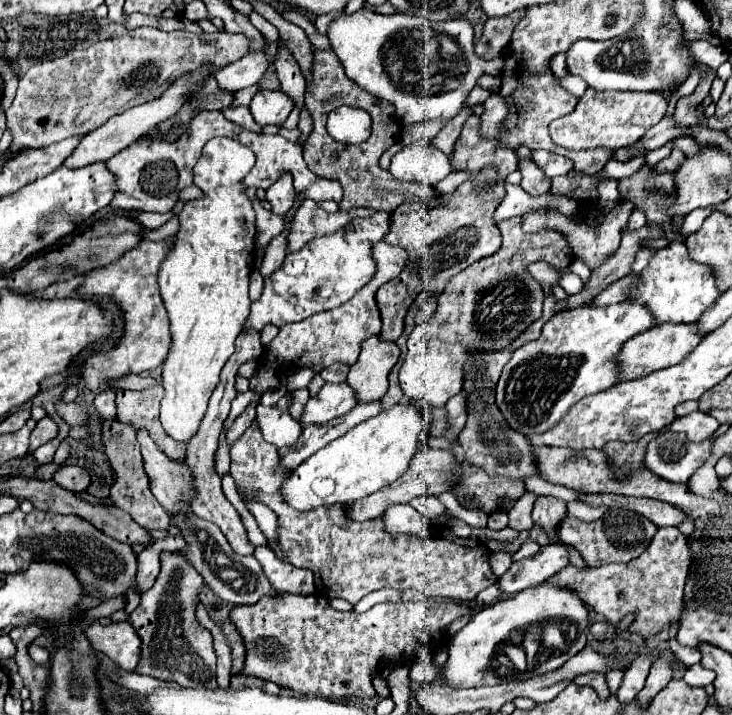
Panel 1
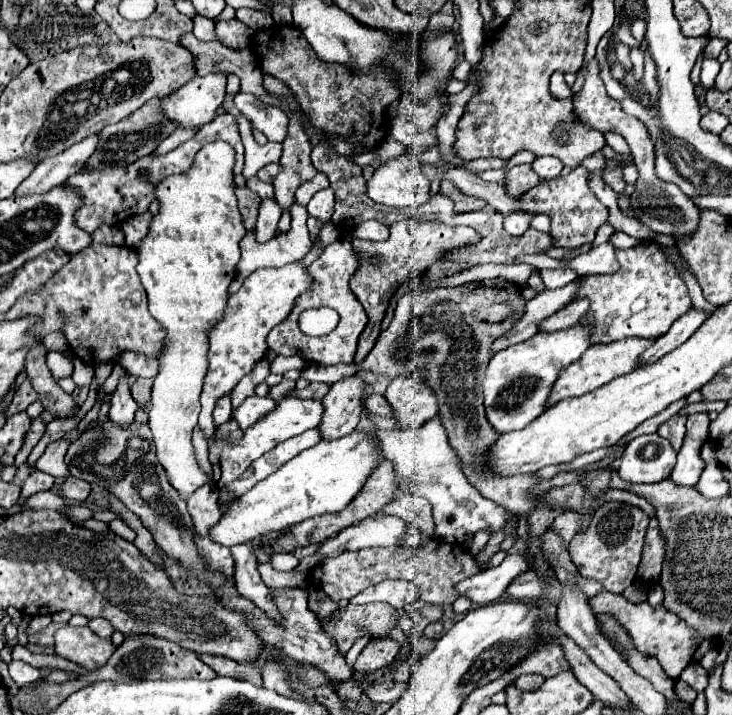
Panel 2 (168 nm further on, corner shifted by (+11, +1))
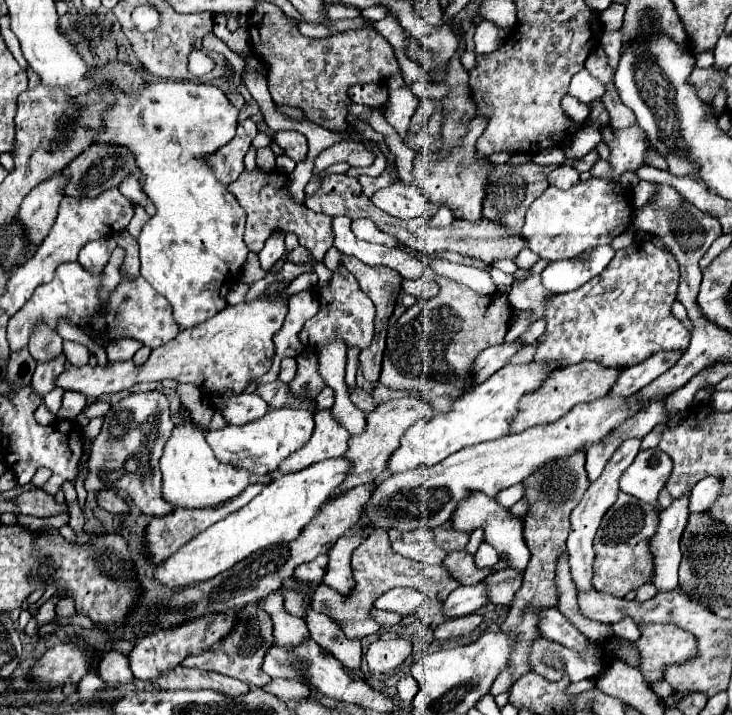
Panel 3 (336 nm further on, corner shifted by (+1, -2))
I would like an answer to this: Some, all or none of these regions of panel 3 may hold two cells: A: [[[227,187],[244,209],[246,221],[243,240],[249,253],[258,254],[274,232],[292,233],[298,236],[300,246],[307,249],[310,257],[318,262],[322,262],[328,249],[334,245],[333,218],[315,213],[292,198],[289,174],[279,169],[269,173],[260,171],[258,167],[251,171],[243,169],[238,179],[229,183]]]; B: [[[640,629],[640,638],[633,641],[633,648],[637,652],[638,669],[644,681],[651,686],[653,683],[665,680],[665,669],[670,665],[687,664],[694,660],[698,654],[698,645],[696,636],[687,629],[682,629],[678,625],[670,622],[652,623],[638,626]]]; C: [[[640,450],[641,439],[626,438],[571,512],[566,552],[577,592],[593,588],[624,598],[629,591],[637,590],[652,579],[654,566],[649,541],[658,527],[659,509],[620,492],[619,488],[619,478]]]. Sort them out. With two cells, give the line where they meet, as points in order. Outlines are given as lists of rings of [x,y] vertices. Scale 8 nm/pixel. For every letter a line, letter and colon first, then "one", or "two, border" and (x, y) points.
A: one
B: one
C: two, border (619, 491), (605, 511), (593, 536), (594, 556), (590, 581), (592, 587)

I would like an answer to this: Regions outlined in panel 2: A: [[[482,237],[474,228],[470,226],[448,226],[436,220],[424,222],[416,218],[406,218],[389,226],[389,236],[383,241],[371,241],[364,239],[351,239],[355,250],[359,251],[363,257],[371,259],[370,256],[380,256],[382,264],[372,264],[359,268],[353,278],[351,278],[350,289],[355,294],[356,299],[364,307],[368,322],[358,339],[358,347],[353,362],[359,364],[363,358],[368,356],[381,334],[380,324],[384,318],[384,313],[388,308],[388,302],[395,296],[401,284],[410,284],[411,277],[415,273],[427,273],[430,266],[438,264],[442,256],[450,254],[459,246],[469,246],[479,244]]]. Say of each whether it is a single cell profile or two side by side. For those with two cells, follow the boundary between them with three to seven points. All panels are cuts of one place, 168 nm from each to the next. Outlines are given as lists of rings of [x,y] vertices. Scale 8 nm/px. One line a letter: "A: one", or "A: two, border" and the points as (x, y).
A: one

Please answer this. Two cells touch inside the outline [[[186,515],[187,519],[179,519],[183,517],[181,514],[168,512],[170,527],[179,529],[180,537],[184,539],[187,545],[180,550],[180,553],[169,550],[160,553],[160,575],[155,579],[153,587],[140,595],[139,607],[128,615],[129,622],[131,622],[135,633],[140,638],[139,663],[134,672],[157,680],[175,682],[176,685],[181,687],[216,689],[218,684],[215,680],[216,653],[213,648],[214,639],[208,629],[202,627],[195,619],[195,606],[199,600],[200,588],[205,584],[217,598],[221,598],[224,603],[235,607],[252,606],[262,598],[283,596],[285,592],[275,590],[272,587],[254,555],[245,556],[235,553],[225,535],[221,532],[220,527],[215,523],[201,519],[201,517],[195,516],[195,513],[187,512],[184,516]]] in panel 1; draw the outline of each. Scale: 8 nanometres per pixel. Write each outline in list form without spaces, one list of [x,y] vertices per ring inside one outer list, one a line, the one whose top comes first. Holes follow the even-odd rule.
[[[168,512],[170,516],[170,527],[177,527],[186,547],[180,550],[180,553],[186,557],[191,567],[201,575],[204,584],[224,603],[232,606],[252,606],[258,603],[262,598],[268,596],[283,596],[285,592],[275,590],[272,587],[268,577],[264,574],[259,561],[254,555],[239,555],[229,545],[229,541],[221,532],[220,527],[206,519],[195,516],[195,513],[187,512],[187,519],[179,519],[181,514]]]
[[[165,550],[160,553],[160,559],[160,575],[155,579],[153,587],[140,595],[139,607],[128,615],[129,622],[140,638],[139,663],[134,672],[157,680],[175,682],[181,687],[216,689],[218,684],[215,680],[214,639],[208,629],[202,627],[195,619],[195,606],[199,600],[199,591],[204,585],[204,581],[182,553]]]

